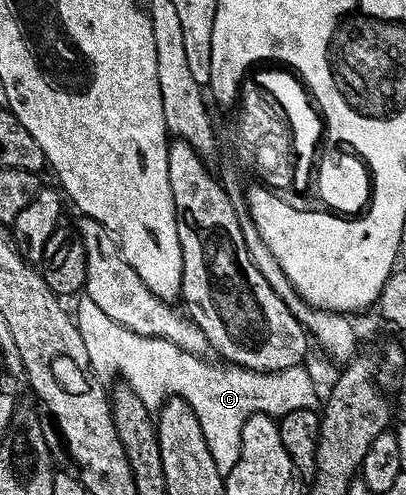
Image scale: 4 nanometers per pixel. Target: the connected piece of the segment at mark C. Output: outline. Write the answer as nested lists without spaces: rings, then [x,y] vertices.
[[[86,294],[78,302],[75,321],[97,378],[106,379],[110,370],[119,372],[124,377],[124,383],[132,387],[151,412],[161,409],[171,398],[182,398],[191,404],[192,410],[199,417],[208,447],[215,456],[215,464],[219,464],[221,474],[228,476],[235,464],[239,464],[242,432],[249,418],[263,414],[280,420],[293,411],[318,407],[317,386],[308,367],[296,366],[275,374],[255,373],[232,364],[220,364],[215,368],[198,355],[183,352],[170,341],[139,336],[115,324]]]

